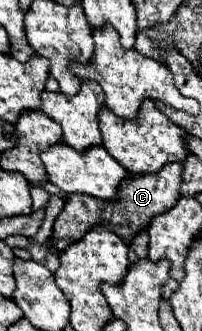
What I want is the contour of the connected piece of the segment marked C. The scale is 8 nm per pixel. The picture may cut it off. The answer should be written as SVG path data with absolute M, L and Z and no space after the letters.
M167 164L155 174L137 174L131 176L121 188L119 188L119 198L115 202L105 202L93 196L83 196L83 194L71 194L55 218L53 224L53 234L51 234L51 244L49 250L55 254L61 254L65 246L71 246L73 242L81 240L91 228L101 226L105 230L111 230L117 234L125 244L131 244L131 236L137 236L143 228L151 224L151 218L163 214L165 210L171 210L177 200L179 200L179 188L181 188L181 174L183 174L183 164Z

